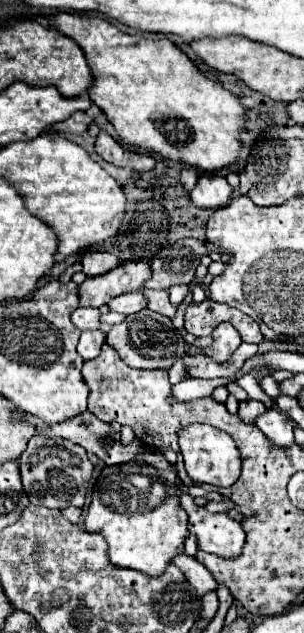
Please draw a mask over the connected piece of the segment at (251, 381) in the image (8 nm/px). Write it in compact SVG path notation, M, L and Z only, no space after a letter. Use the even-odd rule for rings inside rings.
M252 373L244 374L237 383L247 392L250 399L262 401L266 409L272 408L272 401L268 395L261 389L257 378Z

